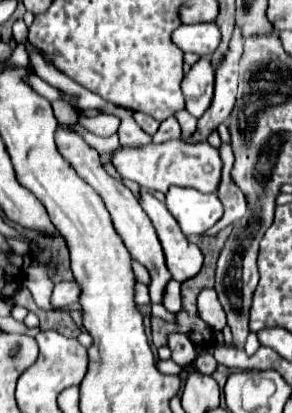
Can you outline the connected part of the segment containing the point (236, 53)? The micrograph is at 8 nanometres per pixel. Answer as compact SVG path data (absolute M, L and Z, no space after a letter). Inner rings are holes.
M235 25L231 41L229 41L229 49L223 57L223 61L219 63L219 69L215 73L215 95L211 101L211 107L205 111L205 115L199 119L199 129L195 133L193 139L187 139L191 143L195 141L205 141L207 135L217 129L217 125L221 121L227 121L227 117L231 115L231 109L236 103L238 79L239 79L239 62L243 55L243 35L241 29Z

